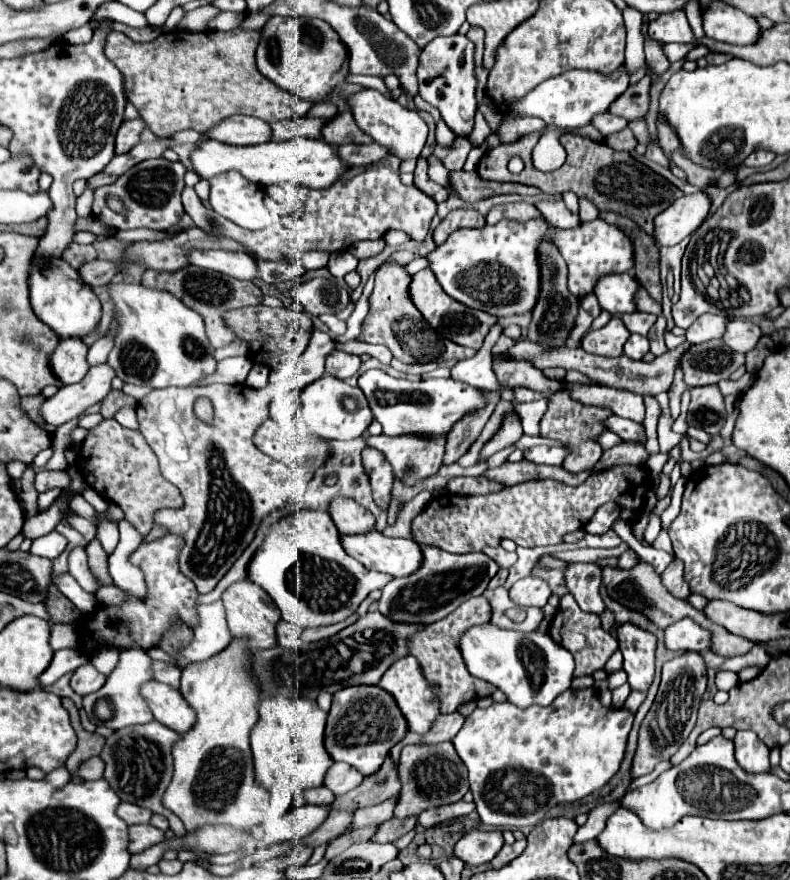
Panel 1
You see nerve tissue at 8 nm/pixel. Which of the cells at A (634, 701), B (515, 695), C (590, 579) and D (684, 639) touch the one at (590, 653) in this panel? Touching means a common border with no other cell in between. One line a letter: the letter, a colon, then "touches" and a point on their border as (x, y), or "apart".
A: apart
B: touches (565, 648)
C: touches (580, 607)
D: apart

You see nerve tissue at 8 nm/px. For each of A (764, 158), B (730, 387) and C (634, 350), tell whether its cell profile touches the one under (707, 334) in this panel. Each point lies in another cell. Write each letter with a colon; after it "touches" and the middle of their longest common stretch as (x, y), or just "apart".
A: apart
B: apart
C: apart

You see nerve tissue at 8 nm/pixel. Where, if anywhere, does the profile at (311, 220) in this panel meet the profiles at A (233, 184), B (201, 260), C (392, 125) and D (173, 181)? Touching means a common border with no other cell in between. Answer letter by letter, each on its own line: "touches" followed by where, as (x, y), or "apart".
A: touches (235, 222)
B: touches (249, 254)
C: touches (395, 156)
D: touches (182, 201)

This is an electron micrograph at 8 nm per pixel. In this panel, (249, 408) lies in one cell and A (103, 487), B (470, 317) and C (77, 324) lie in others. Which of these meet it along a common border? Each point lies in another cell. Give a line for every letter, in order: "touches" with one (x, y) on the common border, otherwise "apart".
A: touches (162, 476)
B: apart
C: apart

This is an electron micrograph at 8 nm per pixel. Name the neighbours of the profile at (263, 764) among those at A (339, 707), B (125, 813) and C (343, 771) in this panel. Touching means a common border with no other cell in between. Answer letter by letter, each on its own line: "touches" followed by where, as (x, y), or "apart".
A: touches (323, 739)
B: apart
C: touches (325, 772)

